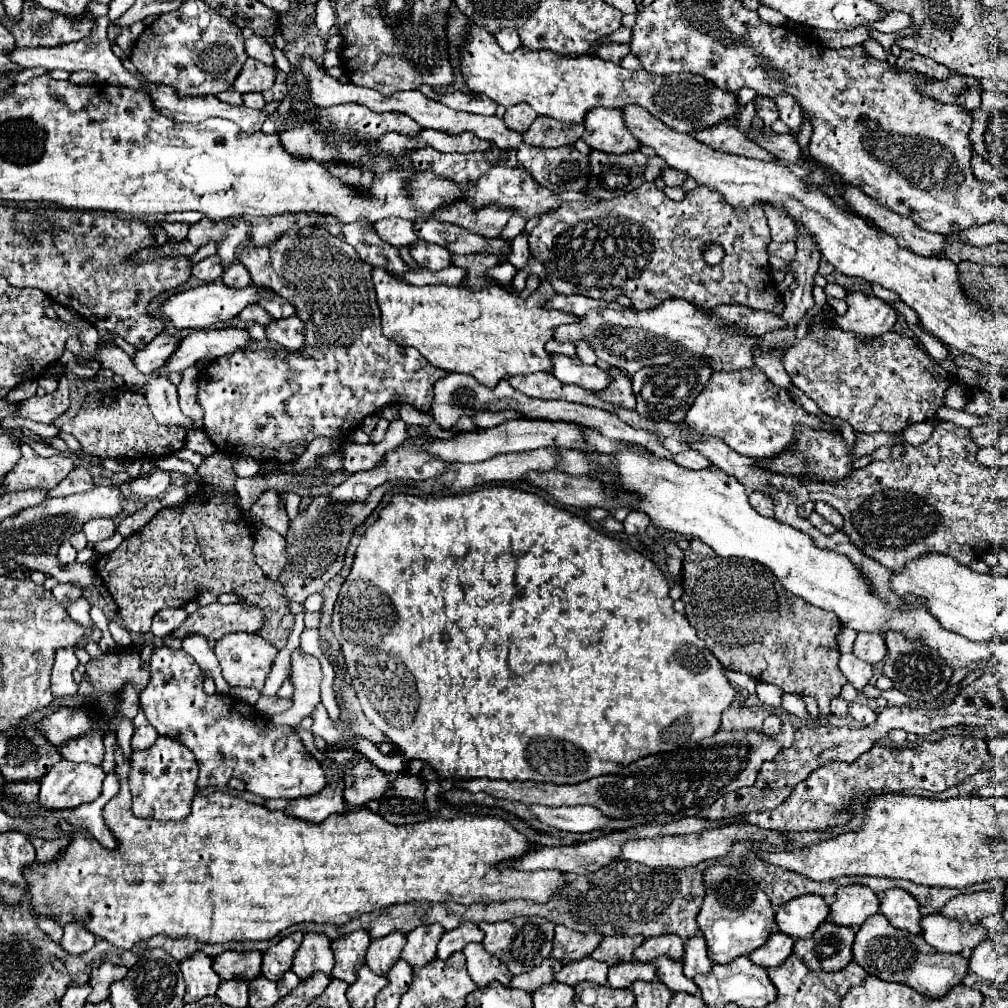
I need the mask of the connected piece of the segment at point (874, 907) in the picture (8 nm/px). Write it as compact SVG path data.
M862 884L844 886L836 892L836 902L830 906L830 920L840 926L860 928L870 916L878 914L878 896Z

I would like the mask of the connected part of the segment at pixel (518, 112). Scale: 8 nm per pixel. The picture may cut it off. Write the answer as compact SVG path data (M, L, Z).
M514 104L504 114L506 126L520 132L520 134L524 134L530 128L534 118L536 118L536 112L532 112L532 108L528 108L528 104Z

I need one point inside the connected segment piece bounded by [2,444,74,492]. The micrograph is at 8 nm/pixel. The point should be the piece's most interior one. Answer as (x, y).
(32, 470)

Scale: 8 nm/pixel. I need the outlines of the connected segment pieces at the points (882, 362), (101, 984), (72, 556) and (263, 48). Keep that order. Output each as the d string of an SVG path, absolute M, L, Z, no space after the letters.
M830 328L822 342L814 342L810 336L796 340L784 354L784 366L792 382L810 396L818 408L828 416L846 420L856 432L900 432L910 424L932 420L938 408L944 406L944 394L950 386L958 384L956 376L950 376L936 360L932 360L914 338L906 338L896 332L874 338L870 344L858 344L852 332Z
M104 962L102 966L98 966L98 968L92 972L92 976L90 976L92 994L88 996L88 1002L92 1002L92 1004L104 1002L104 1000L110 996L108 986L110 986L114 980L124 978L126 972L128 972L128 968L118 966L118 964L112 964L112 962Z
M62 542L60 550L58 550L58 560L62 566L70 566L76 560L76 550L72 548L70 542Z
M252 36L246 40L246 54L254 60L260 60L268 66L274 66L274 58L272 58L272 48L270 42L260 38L260 36Z

